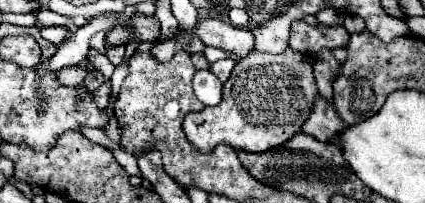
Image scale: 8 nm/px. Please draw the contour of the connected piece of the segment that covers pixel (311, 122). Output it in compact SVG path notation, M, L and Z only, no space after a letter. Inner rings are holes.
M317 96L313 110L301 130L305 134L319 138L321 142L327 142L327 140L335 138L343 128L345 128L345 122L341 122L335 106L329 100L325 100L323 96Z

